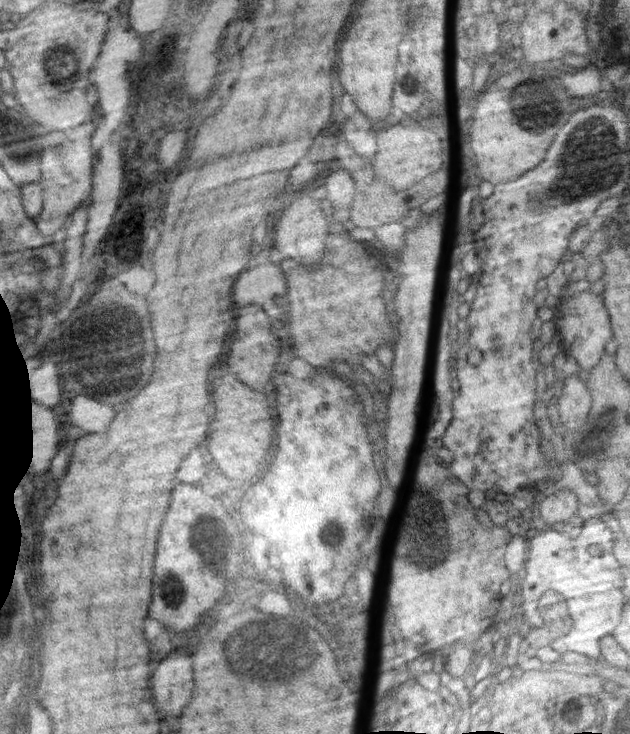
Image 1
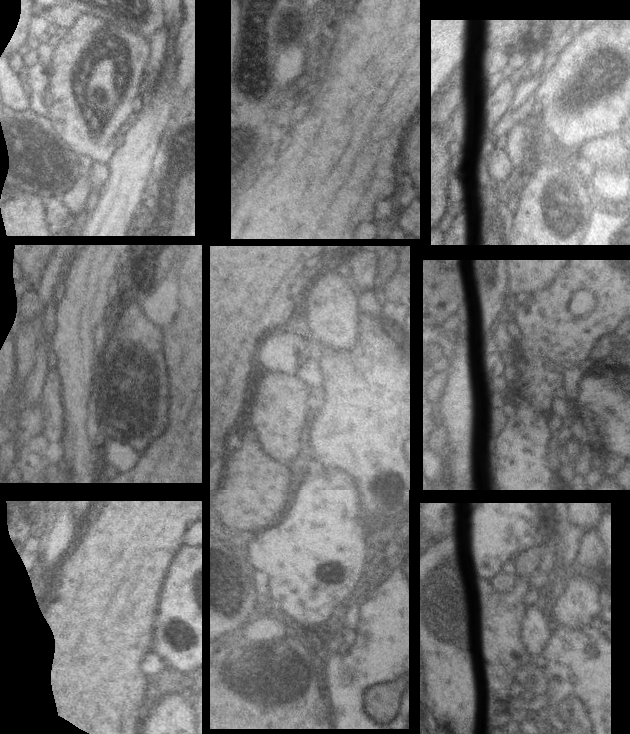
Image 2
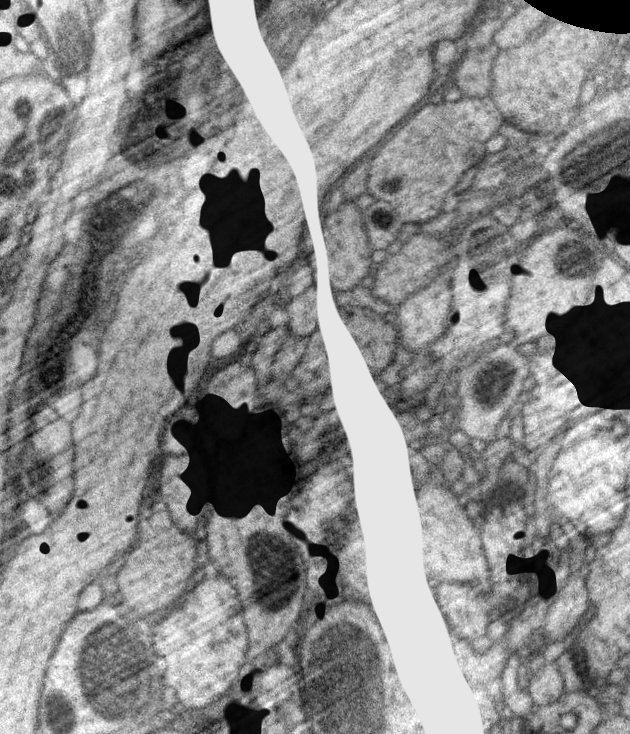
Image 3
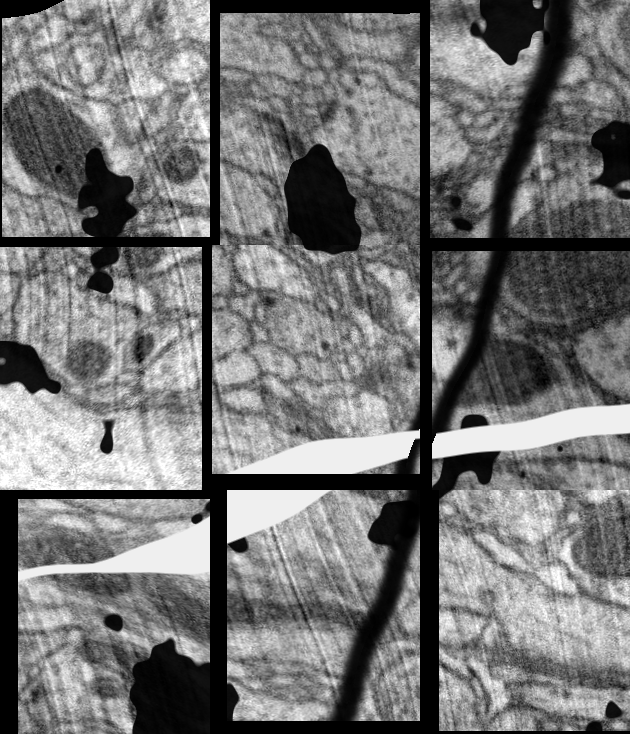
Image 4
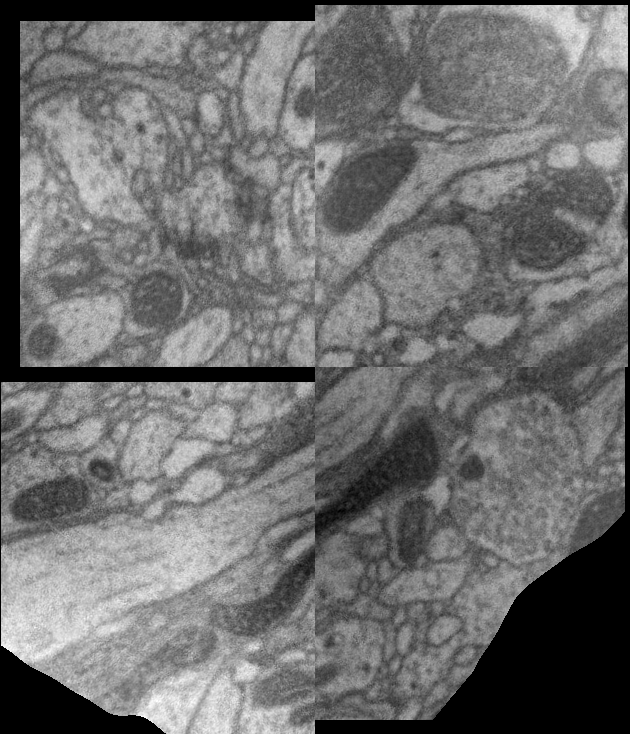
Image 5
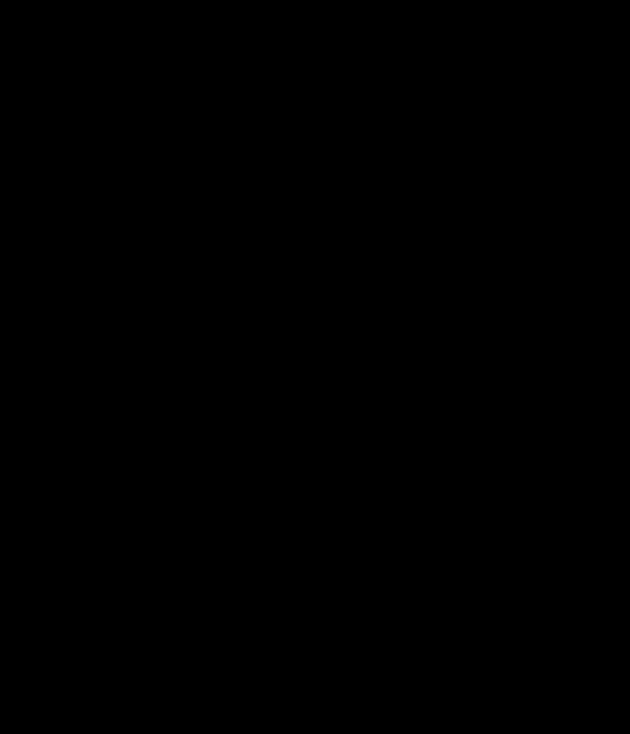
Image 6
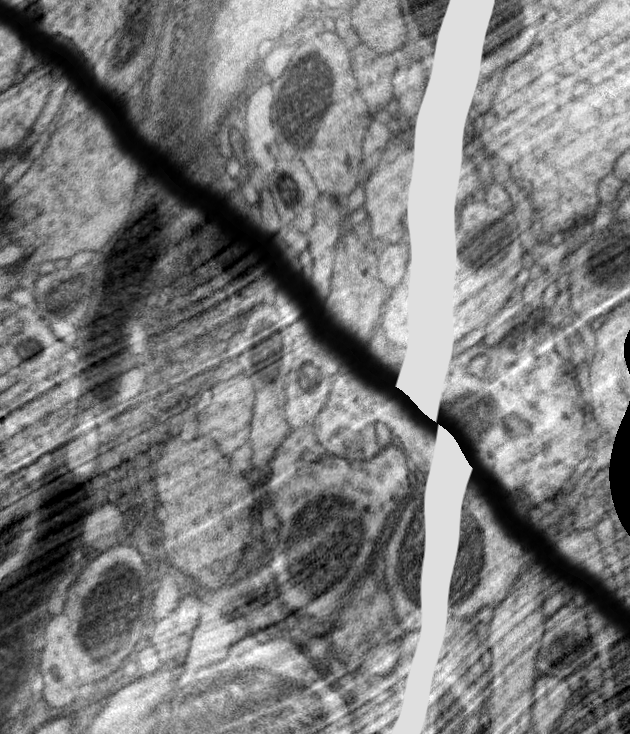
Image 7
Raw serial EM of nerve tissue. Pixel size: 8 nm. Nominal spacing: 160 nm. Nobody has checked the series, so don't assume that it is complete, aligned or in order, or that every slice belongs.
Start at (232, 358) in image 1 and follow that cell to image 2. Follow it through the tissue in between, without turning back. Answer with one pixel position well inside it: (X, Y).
(278, 411)

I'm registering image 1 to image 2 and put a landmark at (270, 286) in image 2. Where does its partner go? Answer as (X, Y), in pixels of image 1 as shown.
(243, 232)

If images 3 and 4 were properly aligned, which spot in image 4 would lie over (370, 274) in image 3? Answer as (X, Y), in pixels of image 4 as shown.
(218, 308)

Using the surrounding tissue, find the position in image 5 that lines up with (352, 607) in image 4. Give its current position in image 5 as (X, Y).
(345, 497)

